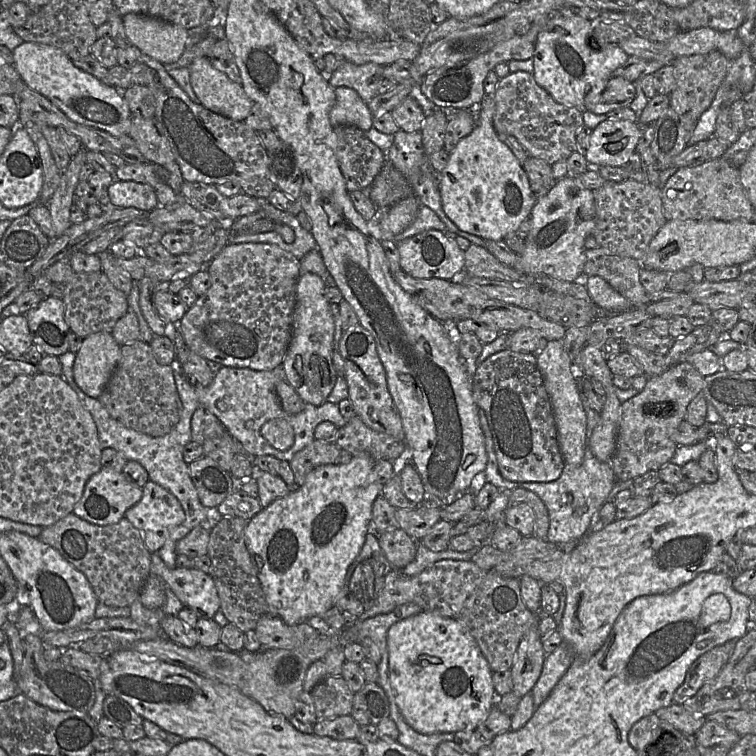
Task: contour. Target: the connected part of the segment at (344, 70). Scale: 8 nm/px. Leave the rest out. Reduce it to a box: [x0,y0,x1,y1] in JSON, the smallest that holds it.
[329,61,384,103]

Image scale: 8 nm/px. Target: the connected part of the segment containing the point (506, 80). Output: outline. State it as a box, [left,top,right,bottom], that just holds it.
[493,71,584,165]

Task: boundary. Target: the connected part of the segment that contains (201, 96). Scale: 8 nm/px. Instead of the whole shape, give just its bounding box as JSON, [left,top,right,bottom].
[189,57,254,122]

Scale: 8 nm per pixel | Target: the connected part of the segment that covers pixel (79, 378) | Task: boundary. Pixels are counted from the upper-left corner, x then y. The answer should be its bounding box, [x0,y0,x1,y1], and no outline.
[73,332,120,398]

